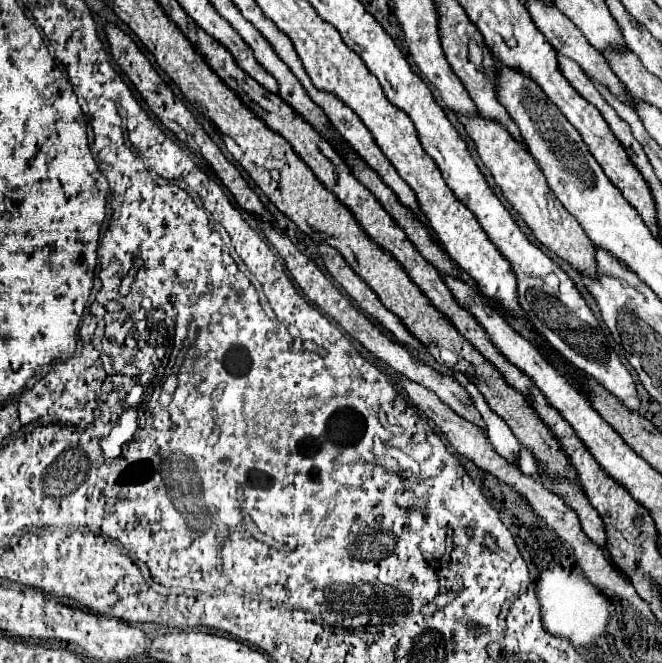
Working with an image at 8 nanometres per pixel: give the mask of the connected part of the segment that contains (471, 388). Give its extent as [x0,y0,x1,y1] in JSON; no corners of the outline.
[453,371,519,465]

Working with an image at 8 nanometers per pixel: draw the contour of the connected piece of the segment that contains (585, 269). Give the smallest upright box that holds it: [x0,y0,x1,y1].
[459,115,597,277]

